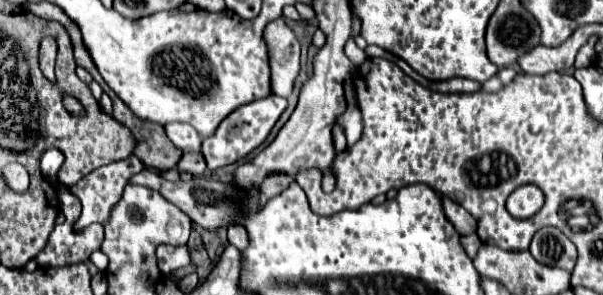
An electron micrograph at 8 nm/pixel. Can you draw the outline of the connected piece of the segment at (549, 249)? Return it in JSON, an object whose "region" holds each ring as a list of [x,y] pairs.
{"region":[[[543,227],[543,229],[539,229],[533,235],[533,241],[531,241],[529,251],[543,265],[561,267],[561,269],[567,269],[567,271],[573,271],[573,267],[575,267],[577,249],[555,227]]]}

